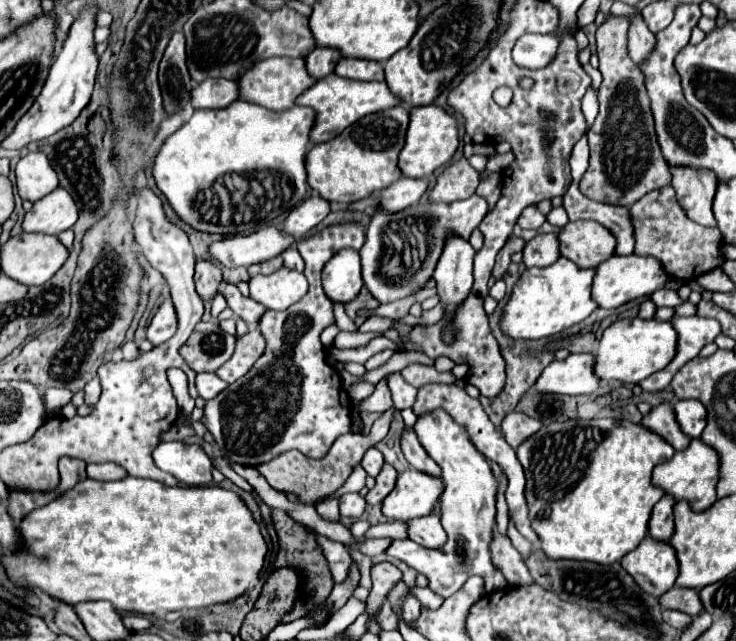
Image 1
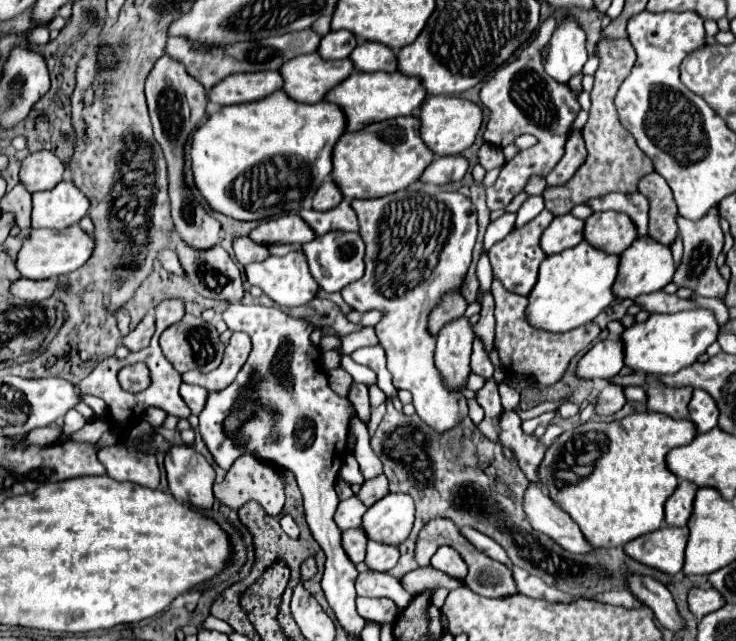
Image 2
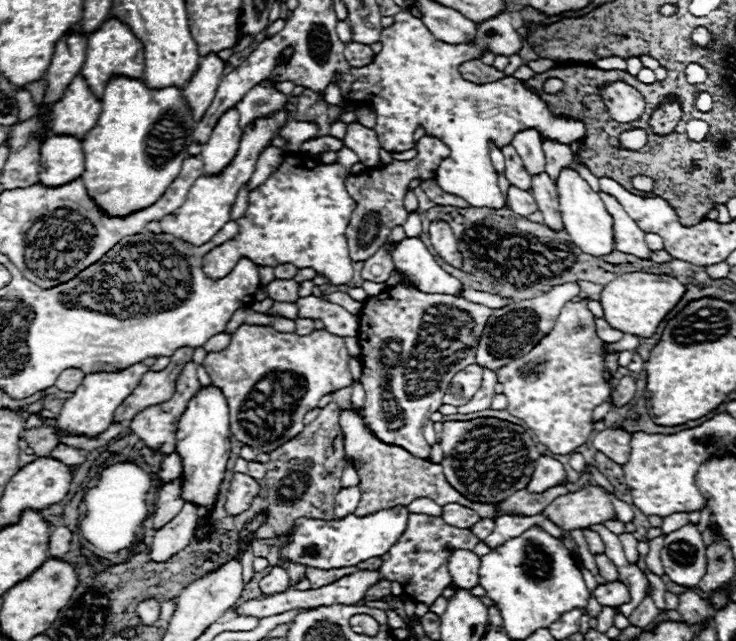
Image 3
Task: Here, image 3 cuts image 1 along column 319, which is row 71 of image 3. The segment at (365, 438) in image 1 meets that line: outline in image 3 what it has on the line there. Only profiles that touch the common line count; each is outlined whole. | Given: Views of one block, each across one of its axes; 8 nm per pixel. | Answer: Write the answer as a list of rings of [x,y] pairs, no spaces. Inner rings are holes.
[[[468,60],[460,66],[460,74],[464,80],[474,82],[474,84],[488,84],[488,82],[496,82],[504,78],[504,72],[496,70],[494,66],[488,66],[480,60]]]

